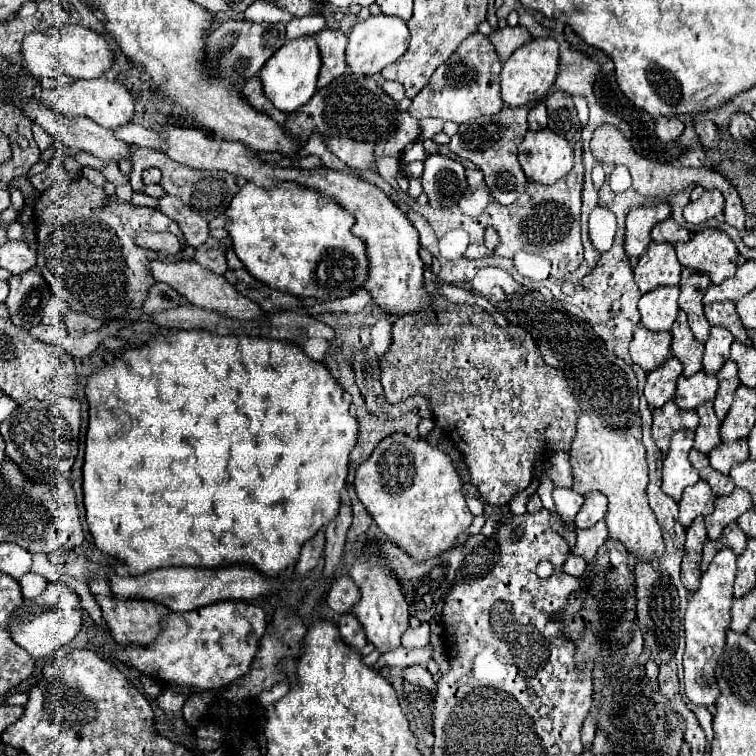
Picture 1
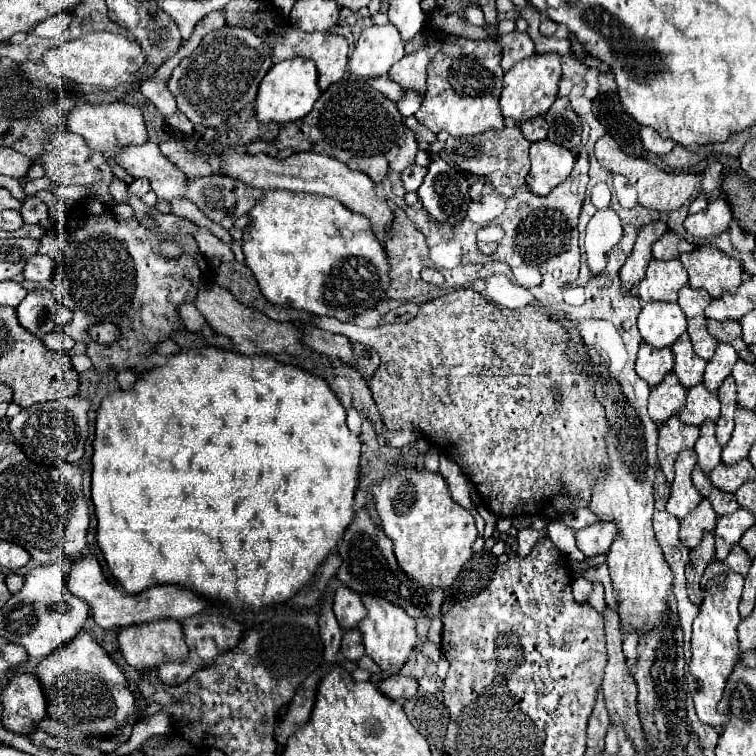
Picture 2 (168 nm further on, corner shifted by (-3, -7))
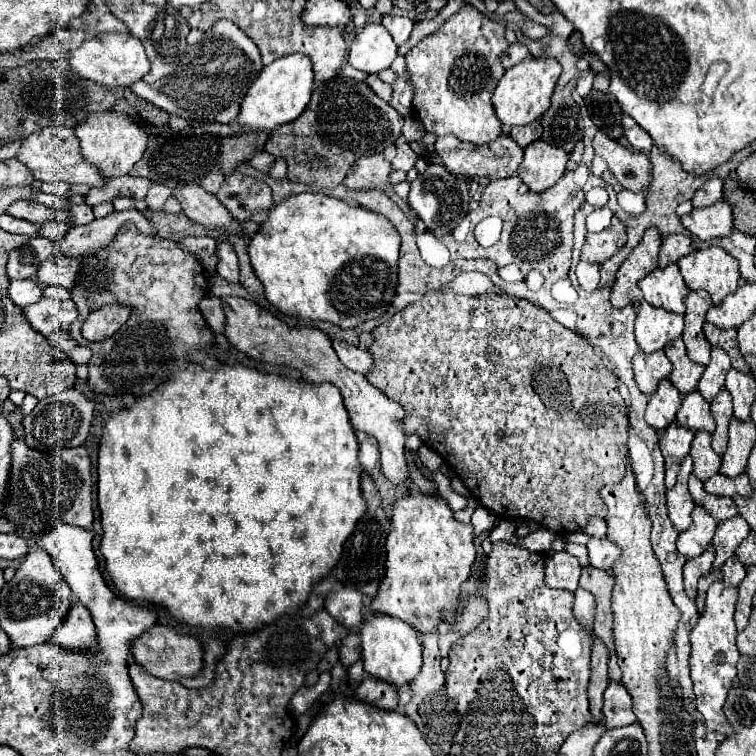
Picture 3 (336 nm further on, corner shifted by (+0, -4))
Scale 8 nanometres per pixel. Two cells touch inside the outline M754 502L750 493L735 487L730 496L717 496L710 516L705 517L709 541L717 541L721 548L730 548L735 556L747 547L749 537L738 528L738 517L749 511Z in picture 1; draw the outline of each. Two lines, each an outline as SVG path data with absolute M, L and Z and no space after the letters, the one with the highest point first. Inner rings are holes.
M735 487L730 496L717 496L712 513L705 517L708 540L716 542L722 536L724 528L736 522L752 506L754 502L750 493L738 487Z
M732 522L724 528L722 536L718 538L717 542L721 548L730 548L735 556L741 555L747 547L749 537L746 537L742 529L738 528L738 523Z

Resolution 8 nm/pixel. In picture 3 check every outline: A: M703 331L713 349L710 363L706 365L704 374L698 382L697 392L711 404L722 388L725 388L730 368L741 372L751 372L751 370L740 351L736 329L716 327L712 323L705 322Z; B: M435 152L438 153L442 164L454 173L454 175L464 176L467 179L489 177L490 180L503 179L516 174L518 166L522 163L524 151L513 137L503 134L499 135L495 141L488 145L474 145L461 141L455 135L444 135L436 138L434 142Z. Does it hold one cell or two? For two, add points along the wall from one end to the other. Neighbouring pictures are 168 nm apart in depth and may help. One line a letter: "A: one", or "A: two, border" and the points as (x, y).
A: two, border (712, 347), (721, 348), (727, 354), (731, 367)
B: one

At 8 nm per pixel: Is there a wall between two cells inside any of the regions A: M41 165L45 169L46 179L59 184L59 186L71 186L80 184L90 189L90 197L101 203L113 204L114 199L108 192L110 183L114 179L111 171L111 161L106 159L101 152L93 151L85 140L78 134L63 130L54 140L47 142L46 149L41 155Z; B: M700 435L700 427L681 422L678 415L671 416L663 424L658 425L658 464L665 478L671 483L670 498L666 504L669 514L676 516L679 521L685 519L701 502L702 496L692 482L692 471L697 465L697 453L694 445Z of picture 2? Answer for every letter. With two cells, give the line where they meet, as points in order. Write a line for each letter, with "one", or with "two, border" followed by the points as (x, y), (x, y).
A: one
B: two, border (693, 449), (690, 447), (686, 448), (676, 457), (673, 465), (672, 483)

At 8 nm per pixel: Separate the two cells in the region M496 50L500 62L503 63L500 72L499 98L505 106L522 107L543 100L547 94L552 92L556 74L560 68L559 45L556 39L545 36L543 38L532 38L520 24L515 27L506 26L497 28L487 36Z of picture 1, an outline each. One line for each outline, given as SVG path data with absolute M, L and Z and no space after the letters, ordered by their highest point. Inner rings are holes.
M517 24L515 27L497 28L492 31L491 35L487 36L487 39L490 40L496 50L500 62L504 64L516 49L519 49L524 43L528 43L533 38L530 32Z
M545 36L524 43L516 49L509 59L504 62L500 72L499 98L505 106L522 107L543 100L547 94L552 92L556 74L560 68L559 45L556 39Z

